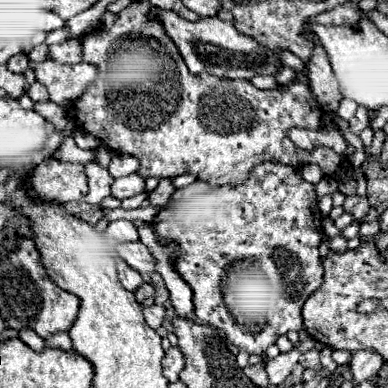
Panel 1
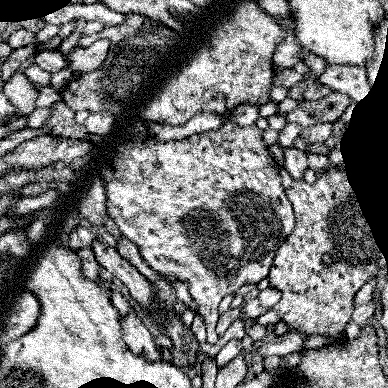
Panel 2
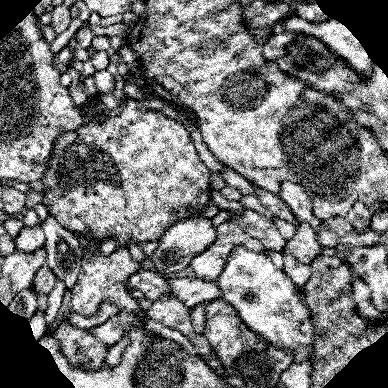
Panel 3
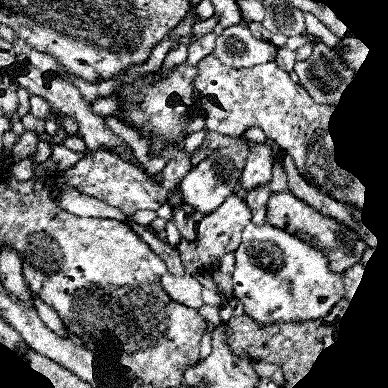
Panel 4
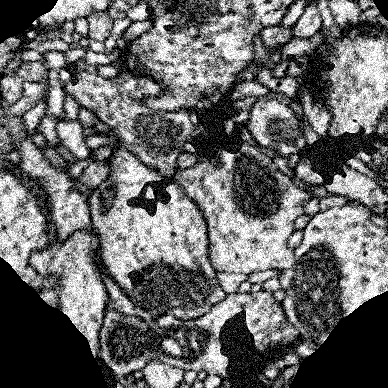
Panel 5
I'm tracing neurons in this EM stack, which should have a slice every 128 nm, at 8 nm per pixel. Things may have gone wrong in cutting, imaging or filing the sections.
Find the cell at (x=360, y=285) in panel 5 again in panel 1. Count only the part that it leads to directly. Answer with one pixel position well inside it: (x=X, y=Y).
(x=119, y=231)

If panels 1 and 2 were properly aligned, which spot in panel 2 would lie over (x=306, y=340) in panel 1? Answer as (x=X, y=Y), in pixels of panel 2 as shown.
(x=261, y=294)

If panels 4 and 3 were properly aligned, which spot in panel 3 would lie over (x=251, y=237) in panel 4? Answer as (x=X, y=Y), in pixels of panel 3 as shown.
(x=237, y=280)

